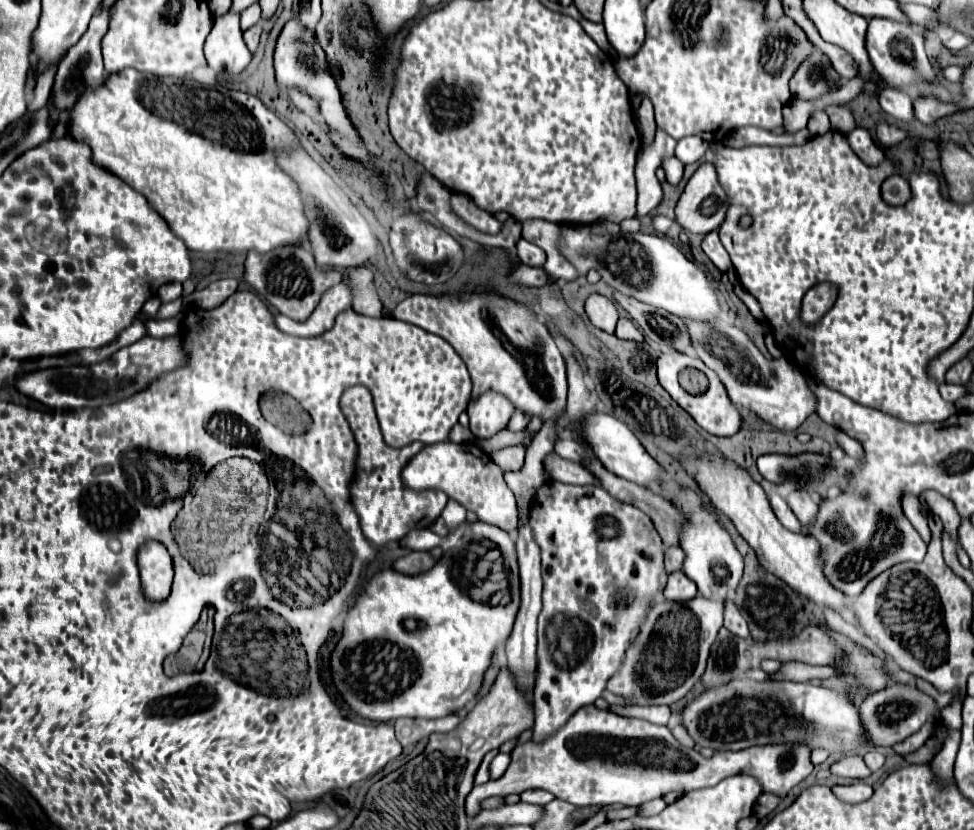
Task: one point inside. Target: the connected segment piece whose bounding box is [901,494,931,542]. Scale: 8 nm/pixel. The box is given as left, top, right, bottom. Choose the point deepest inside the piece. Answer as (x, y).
(912, 507)

